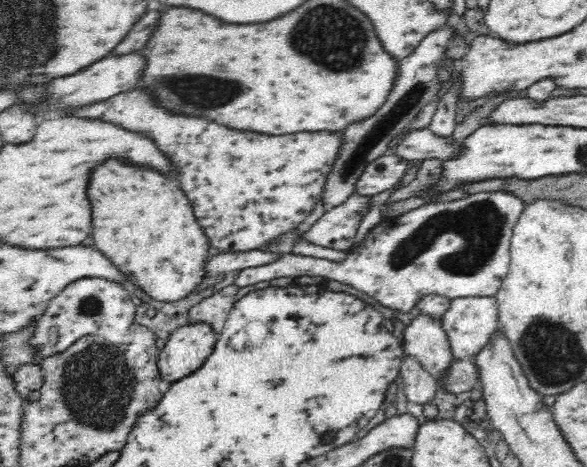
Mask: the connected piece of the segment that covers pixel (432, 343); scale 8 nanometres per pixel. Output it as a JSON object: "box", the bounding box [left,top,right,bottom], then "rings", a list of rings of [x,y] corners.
{"box":[403,314,455,378],"rings":[[[419,314],[403,331],[404,355],[417,357],[424,369],[436,378],[455,361],[447,332],[435,316]]]}

